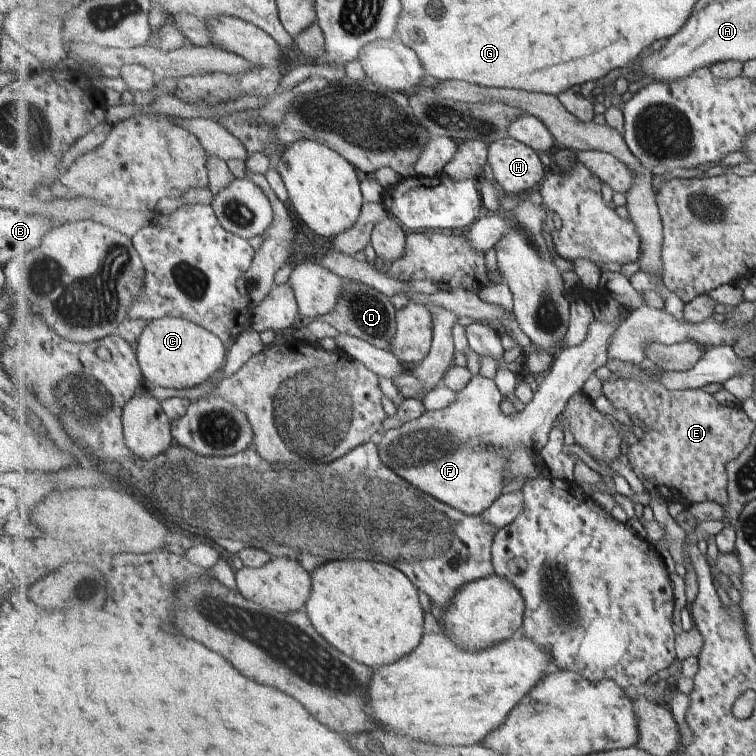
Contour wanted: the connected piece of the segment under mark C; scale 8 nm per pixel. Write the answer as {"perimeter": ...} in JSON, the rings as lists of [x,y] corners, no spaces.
{"perimeter":[[[181,317],[149,321],[137,343],[136,352],[146,384],[167,390],[187,390],[207,382],[223,370],[229,349],[228,344],[213,334],[213,331]]]}

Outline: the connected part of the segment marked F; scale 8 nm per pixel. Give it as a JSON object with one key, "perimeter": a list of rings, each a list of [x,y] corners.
{"perimeter":[[[624,306],[624,309],[625,314],[621,322],[594,321],[583,344],[575,348],[562,348],[556,353],[550,371],[541,375],[533,400],[526,405],[524,411],[513,416],[503,414],[503,410],[499,410],[499,401],[504,395],[499,390],[495,379],[474,376],[465,390],[458,391],[459,396],[451,406],[441,410],[425,410],[418,419],[389,428],[382,436],[377,437],[377,448],[383,464],[387,464],[409,484],[425,490],[433,498],[460,510],[463,514],[481,515],[481,512],[485,512],[503,494],[503,488],[507,483],[505,468],[507,468],[507,462],[511,462],[511,456],[517,454],[517,450],[541,452],[549,442],[549,434],[555,421],[565,412],[569,399],[582,392],[585,382],[597,368],[607,365],[611,338],[634,311],[631,306]]]}

